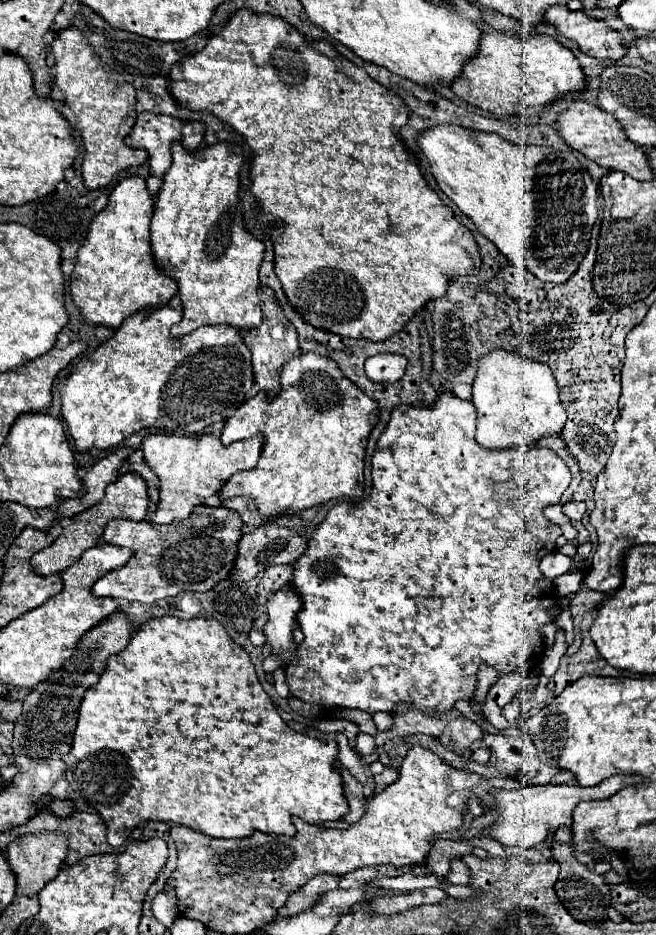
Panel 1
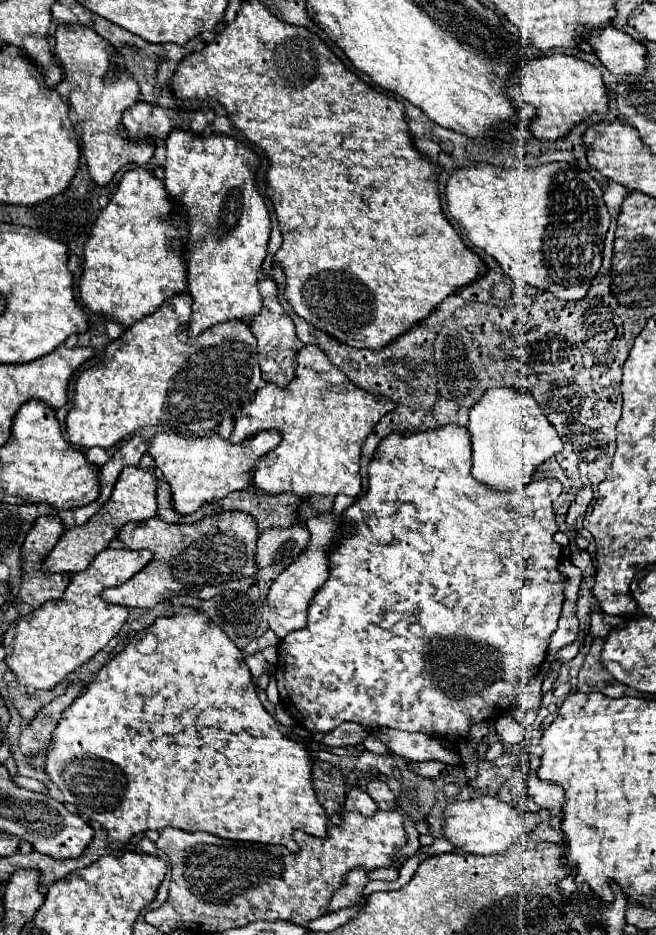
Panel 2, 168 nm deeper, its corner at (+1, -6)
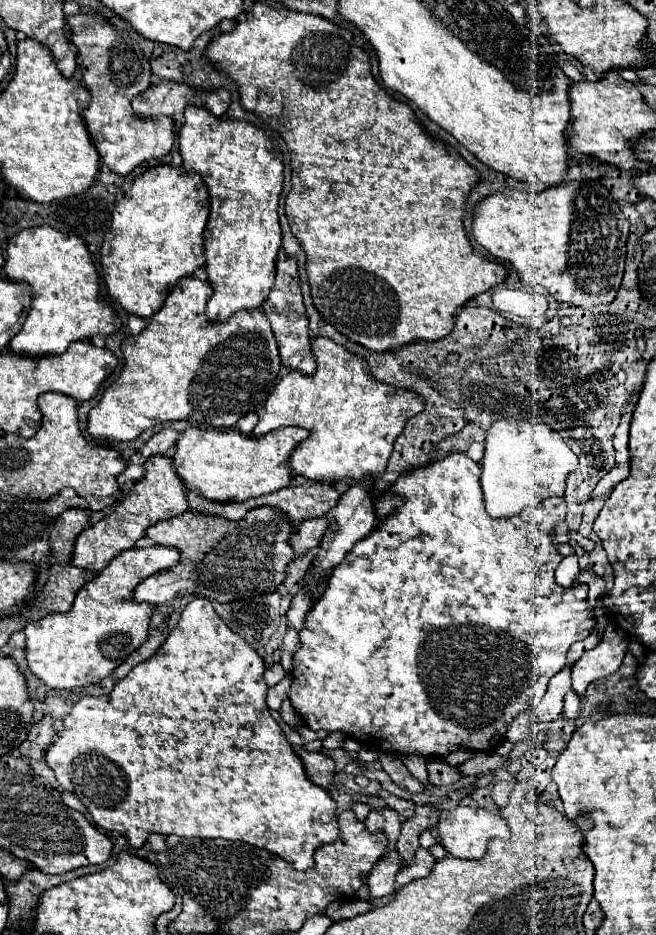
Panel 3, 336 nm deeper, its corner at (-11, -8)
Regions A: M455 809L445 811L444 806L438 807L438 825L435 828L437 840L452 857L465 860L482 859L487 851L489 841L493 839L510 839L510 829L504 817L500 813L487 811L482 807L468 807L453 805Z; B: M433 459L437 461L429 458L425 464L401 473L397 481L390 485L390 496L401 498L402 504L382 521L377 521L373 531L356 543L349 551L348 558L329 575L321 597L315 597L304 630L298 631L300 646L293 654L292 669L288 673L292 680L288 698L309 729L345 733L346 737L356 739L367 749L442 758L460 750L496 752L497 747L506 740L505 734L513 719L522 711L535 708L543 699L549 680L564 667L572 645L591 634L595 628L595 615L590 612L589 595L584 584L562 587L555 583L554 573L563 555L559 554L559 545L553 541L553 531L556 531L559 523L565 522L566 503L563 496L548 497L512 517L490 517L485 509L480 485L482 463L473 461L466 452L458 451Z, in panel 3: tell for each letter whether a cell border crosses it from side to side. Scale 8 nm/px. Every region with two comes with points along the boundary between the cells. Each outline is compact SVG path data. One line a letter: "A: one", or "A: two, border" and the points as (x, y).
A: one
B: one

